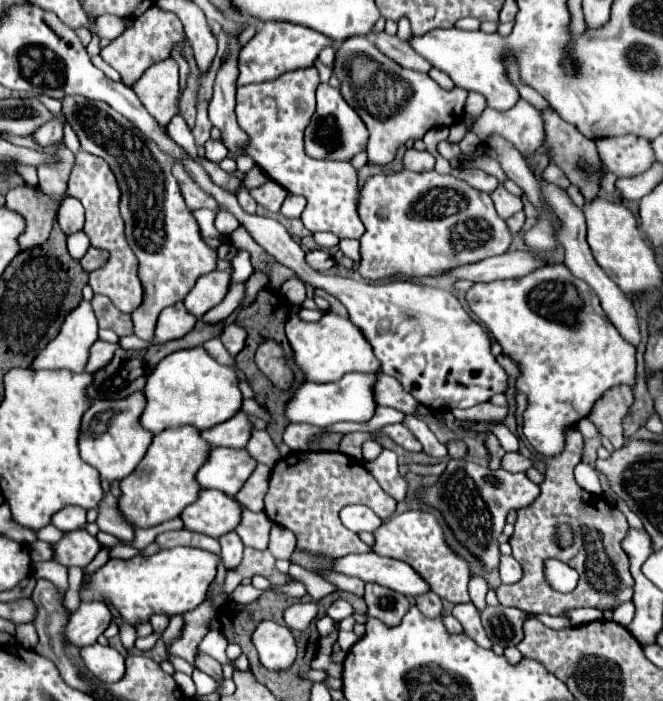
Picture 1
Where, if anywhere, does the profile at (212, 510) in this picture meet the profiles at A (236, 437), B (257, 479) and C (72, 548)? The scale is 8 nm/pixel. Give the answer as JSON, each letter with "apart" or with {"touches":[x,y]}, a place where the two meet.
{"A":"apart","B":{"touches":[238,501]},"C":"apart"}

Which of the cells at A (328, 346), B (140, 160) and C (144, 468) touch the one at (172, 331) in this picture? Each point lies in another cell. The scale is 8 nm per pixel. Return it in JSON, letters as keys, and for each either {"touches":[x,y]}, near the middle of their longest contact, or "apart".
{"A":"apart","B":{"touches":[160,313]},"C":"apart"}

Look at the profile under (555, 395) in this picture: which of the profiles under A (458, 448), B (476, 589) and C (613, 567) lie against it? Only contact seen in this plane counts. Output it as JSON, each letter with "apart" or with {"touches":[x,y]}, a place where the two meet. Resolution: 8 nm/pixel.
{"A":"apart","B":"apart","C":{"touches":[563,441]}}

